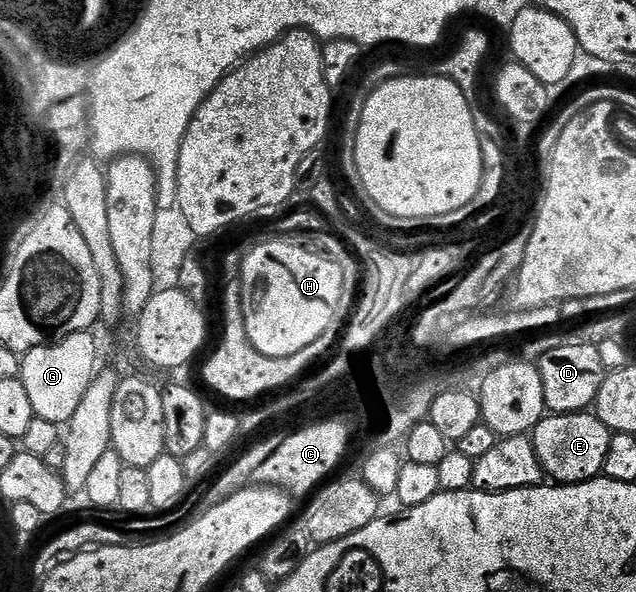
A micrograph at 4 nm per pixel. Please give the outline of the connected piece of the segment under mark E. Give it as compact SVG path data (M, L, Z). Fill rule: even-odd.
M596 413L551 414L539 420L531 432L533 447L537 458L544 467L546 475L554 483L562 486L590 482L593 478L602 477L607 460L607 447L611 445L613 431L597 418Z

